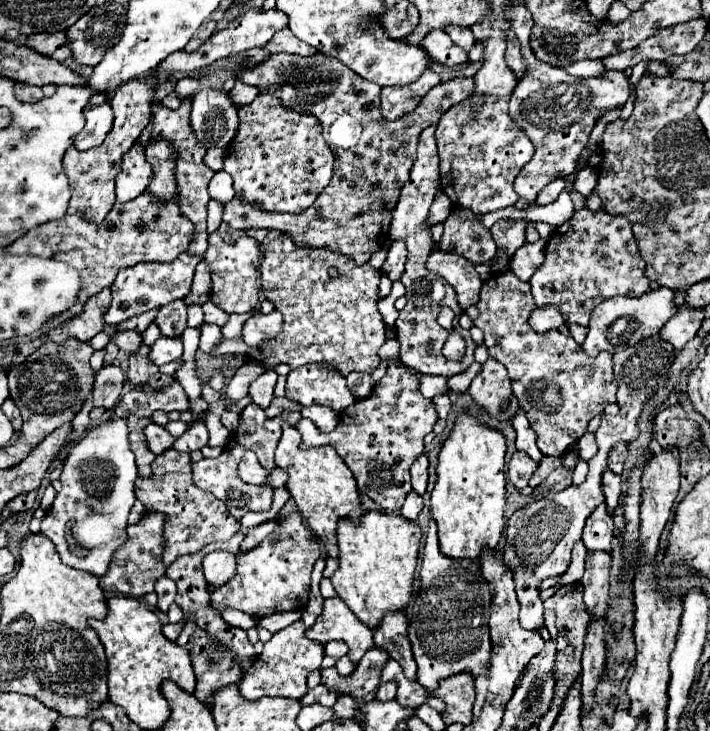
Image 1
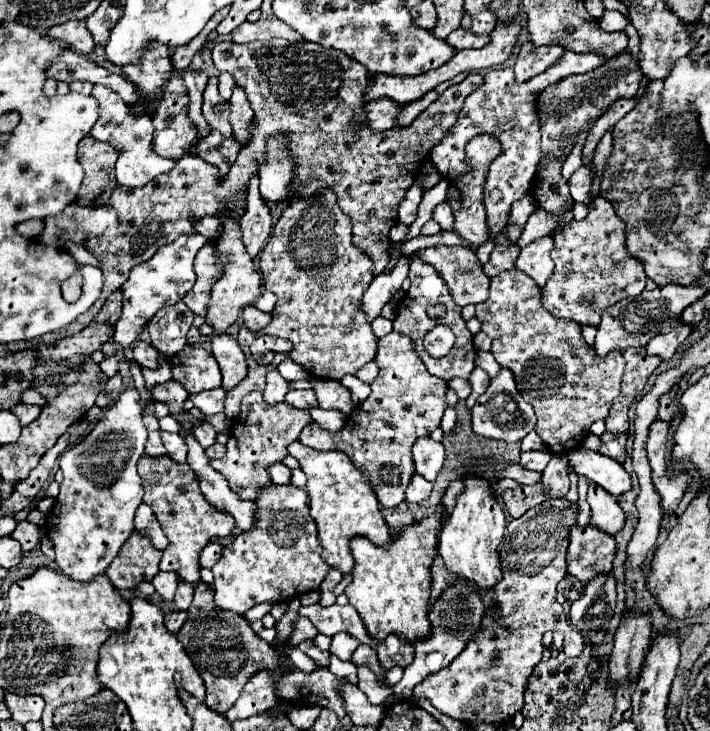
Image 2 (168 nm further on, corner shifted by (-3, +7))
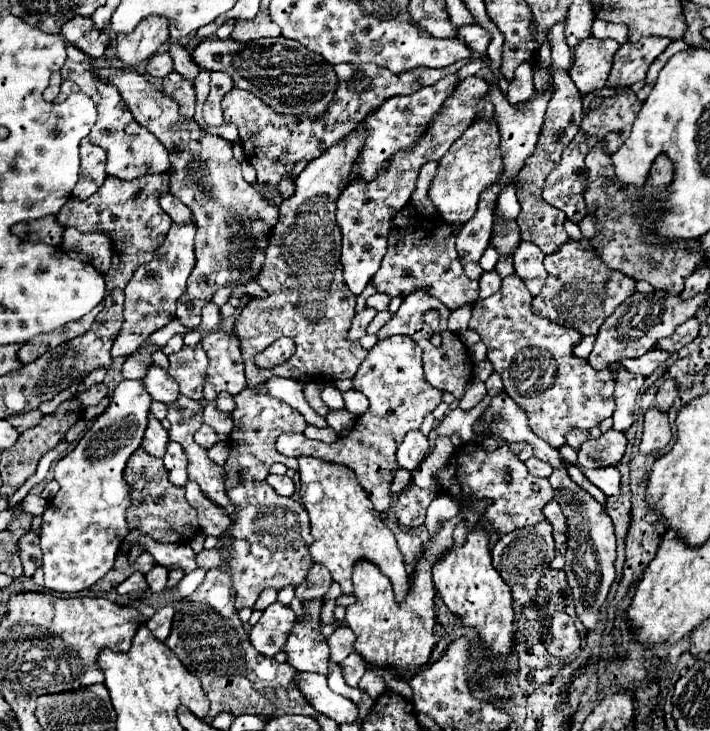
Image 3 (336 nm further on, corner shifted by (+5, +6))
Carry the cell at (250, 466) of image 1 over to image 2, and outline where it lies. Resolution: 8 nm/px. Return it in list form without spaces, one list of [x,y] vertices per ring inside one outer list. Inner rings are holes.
[[[274,463],[268,467],[270,479],[274,485],[282,485],[282,483],[290,483],[290,469],[284,463]]]

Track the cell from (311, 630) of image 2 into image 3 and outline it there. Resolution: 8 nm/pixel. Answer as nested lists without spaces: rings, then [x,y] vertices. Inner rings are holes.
[[[280,600],[270,604],[264,610],[264,616],[258,620],[258,624],[250,632],[252,646],[260,654],[272,658],[286,644],[288,632],[292,630],[294,622],[296,622],[296,614],[290,610],[290,606],[282,604]]]

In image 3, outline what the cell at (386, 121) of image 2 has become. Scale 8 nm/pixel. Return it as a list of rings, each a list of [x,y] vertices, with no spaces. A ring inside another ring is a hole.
[[[358,124],[350,136],[340,140],[340,144],[334,144],[328,148],[320,158],[312,160],[302,174],[296,180],[296,194],[288,200],[282,200],[280,204],[280,220],[270,236],[270,246],[266,250],[266,262],[262,268],[262,274],[258,278],[258,284],[268,292],[266,300],[254,298],[250,300],[244,310],[238,314],[234,322],[234,334],[238,336],[242,344],[242,356],[246,362],[246,380],[248,386],[258,386],[266,382],[270,376],[282,376],[292,378],[300,382],[318,382],[318,384],[330,384],[334,380],[352,378],[358,370],[358,366],[364,362],[368,352],[358,344],[350,342],[346,338],[350,322],[354,318],[354,304],[356,296],[348,290],[344,278],[342,278],[342,264],[340,264],[340,228],[336,226],[336,200],[340,196],[340,180],[350,172],[352,160],[356,160],[356,152],[360,152],[360,144],[364,142],[364,126]],[[280,336],[288,336],[296,340],[296,352],[294,356],[276,368],[258,368],[254,364],[256,354],[264,350],[272,340],[278,340]]]

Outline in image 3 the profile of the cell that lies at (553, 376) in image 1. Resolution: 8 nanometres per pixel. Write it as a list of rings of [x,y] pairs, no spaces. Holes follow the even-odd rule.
[[[510,274],[502,280],[502,288],[486,300],[478,300],[472,304],[472,318],[468,328],[478,332],[482,342],[488,346],[488,360],[494,364],[496,372],[502,376],[506,394],[528,414],[528,424],[532,432],[546,440],[552,448],[560,448],[564,444],[564,434],[572,428],[594,428],[604,418],[610,418],[614,412],[614,380],[610,370],[598,372],[586,360],[574,356],[574,346],[582,340],[580,332],[574,328],[566,328],[534,316],[530,310],[532,294],[524,288],[524,282]]]

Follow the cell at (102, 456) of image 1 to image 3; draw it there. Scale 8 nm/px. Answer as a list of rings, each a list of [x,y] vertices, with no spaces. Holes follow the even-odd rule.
[[[122,380],[112,394],[108,410],[96,418],[96,422],[84,434],[78,446],[68,456],[56,462],[54,480],[60,484],[60,490],[56,498],[48,504],[42,516],[44,524],[40,534],[46,590],[62,592],[62,594],[78,594],[82,590],[88,590],[92,584],[96,584],[114,566],[116,552],[122,540],[128,536],[126,510],[130,500],[128,500],[128,484],[124,484],[122,472],[124,472],[126,460],[142,444],[142,436],[148,426],[150,406],[152,406],[152,396],[148,394],[142,380]]]

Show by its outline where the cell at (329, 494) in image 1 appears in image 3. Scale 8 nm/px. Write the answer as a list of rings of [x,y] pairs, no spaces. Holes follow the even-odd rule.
[[[298,458],[300,464],[300,494],[302,504],[308,510],[314,544],[310,546],[310,554],[314,562],[326,566],[332,578],[342,586],[344,594],[354,594],[352,588],[352,570],[360,560],[368,560],[376,564],[392,582],[396,602],[402,602],[408,596],[410,574],[404,564],[404,556],[396,546],[396,538],[392,530],[378,518],[372,502],[366,492],[360,488],[356,476],[348,468],[336,468],[336,464],[324,464],[316,458]]]

